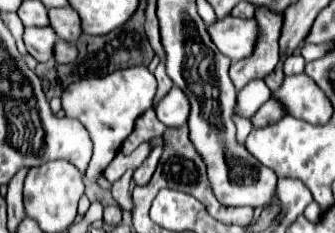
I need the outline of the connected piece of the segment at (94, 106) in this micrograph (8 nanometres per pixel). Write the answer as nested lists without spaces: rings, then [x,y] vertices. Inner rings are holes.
[[[147,66],[125,68],[125,70],[119,70],[119,72],[101,76],[101,78],[85,78],[85,80],[69,84],[63,90],[61,100],[63,100],[65,116],[77,118],[91,132],[93,158],[85,172],[85,176],[89,180],[97,180],[97,176],[101,176],[101,172],[107,168],[107,164],[121,150],[123,140],[127,140],[127,136],[133,132],[135,120],[147,108],[151,108],[155,90],[157,90],[157,80],[147,70]]]

